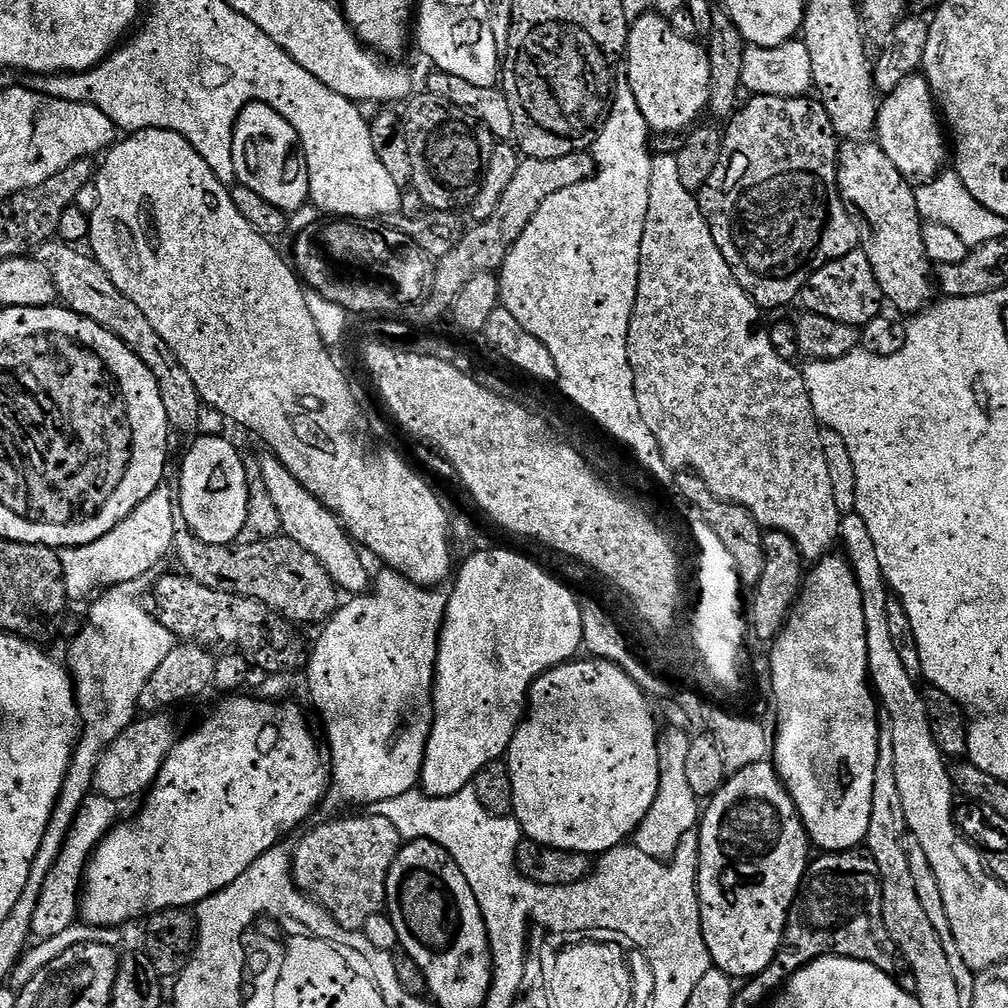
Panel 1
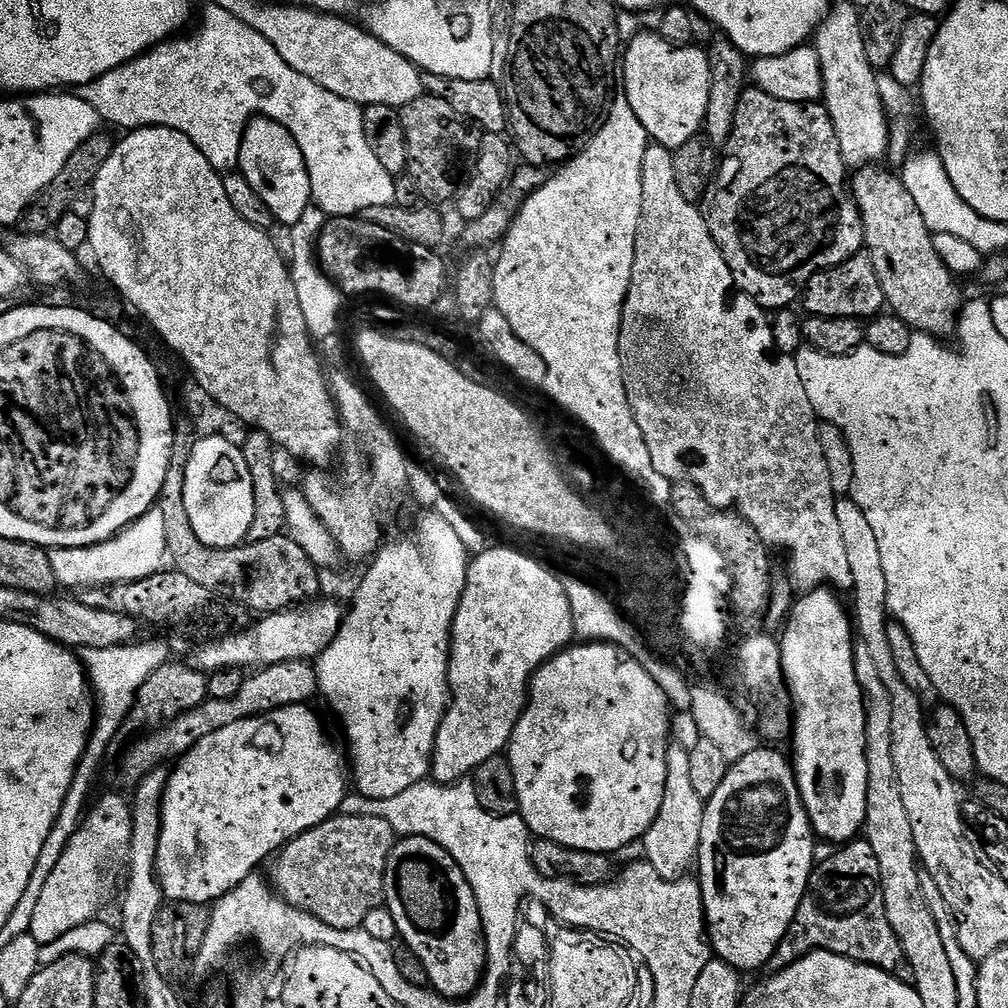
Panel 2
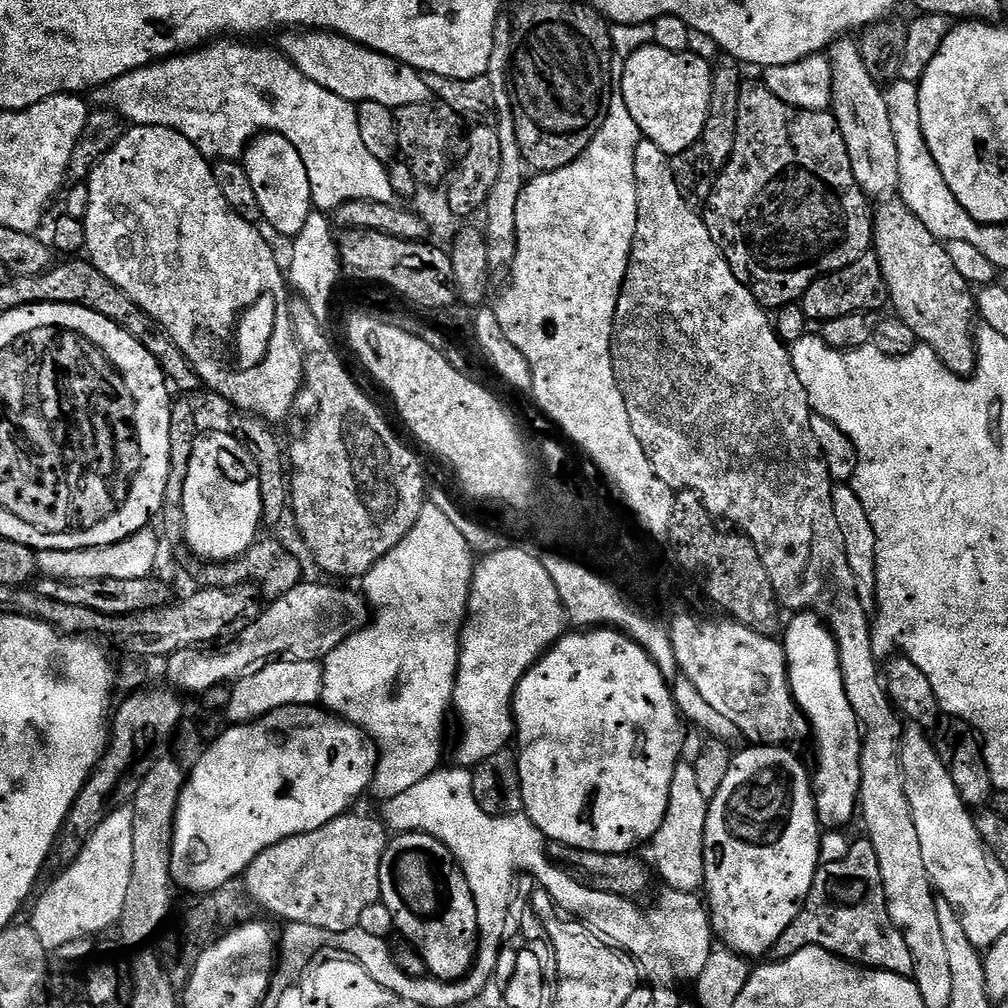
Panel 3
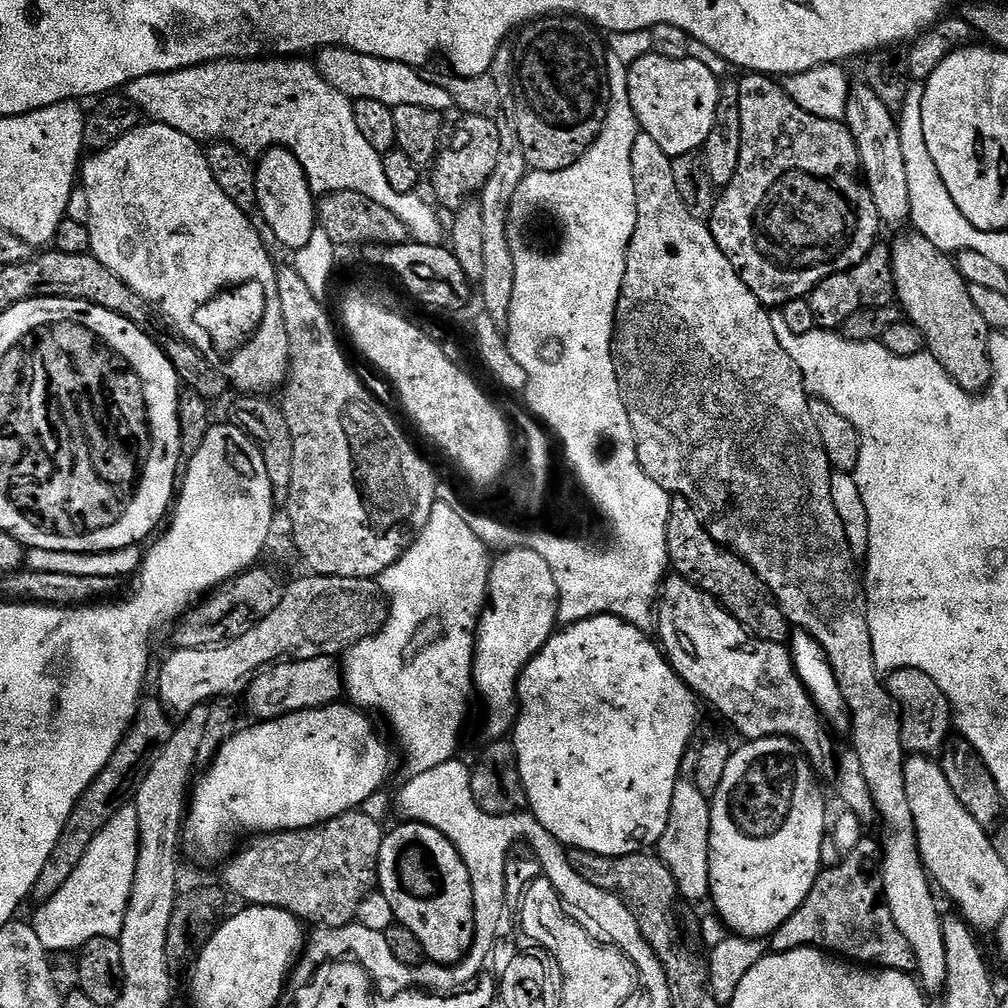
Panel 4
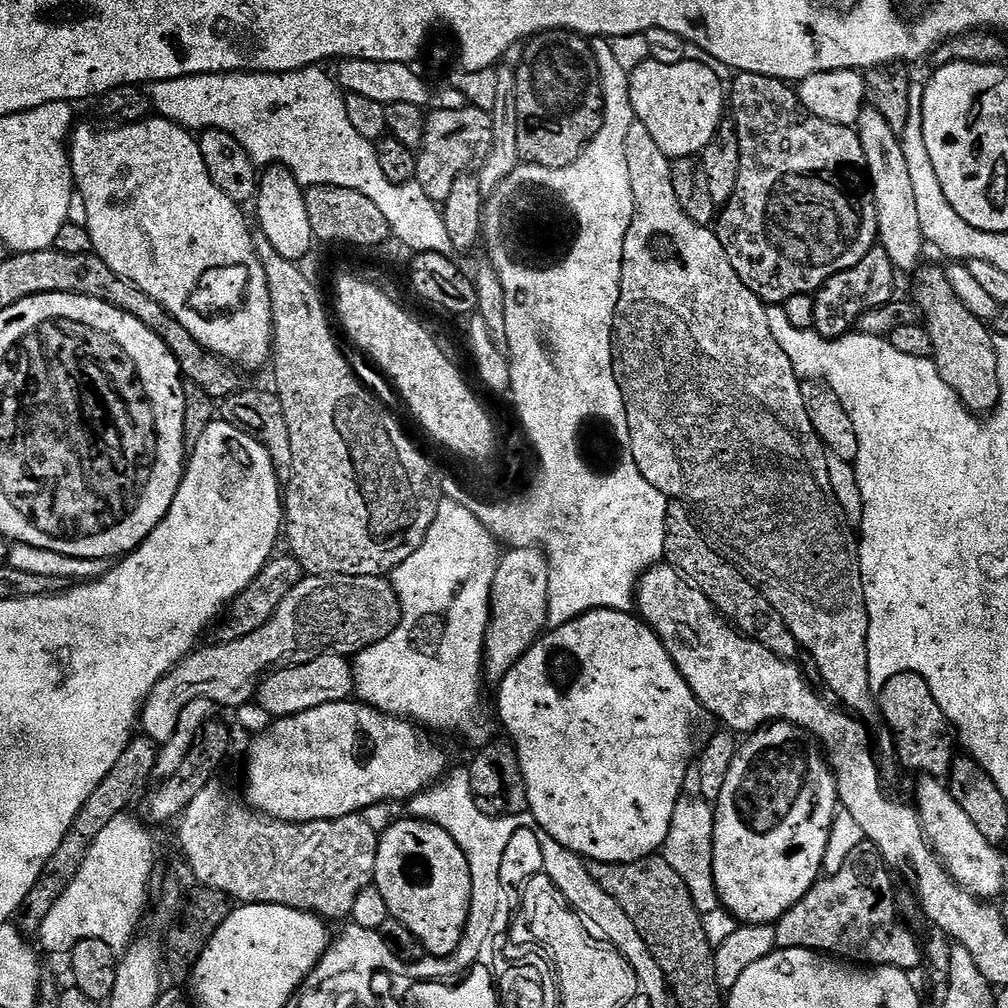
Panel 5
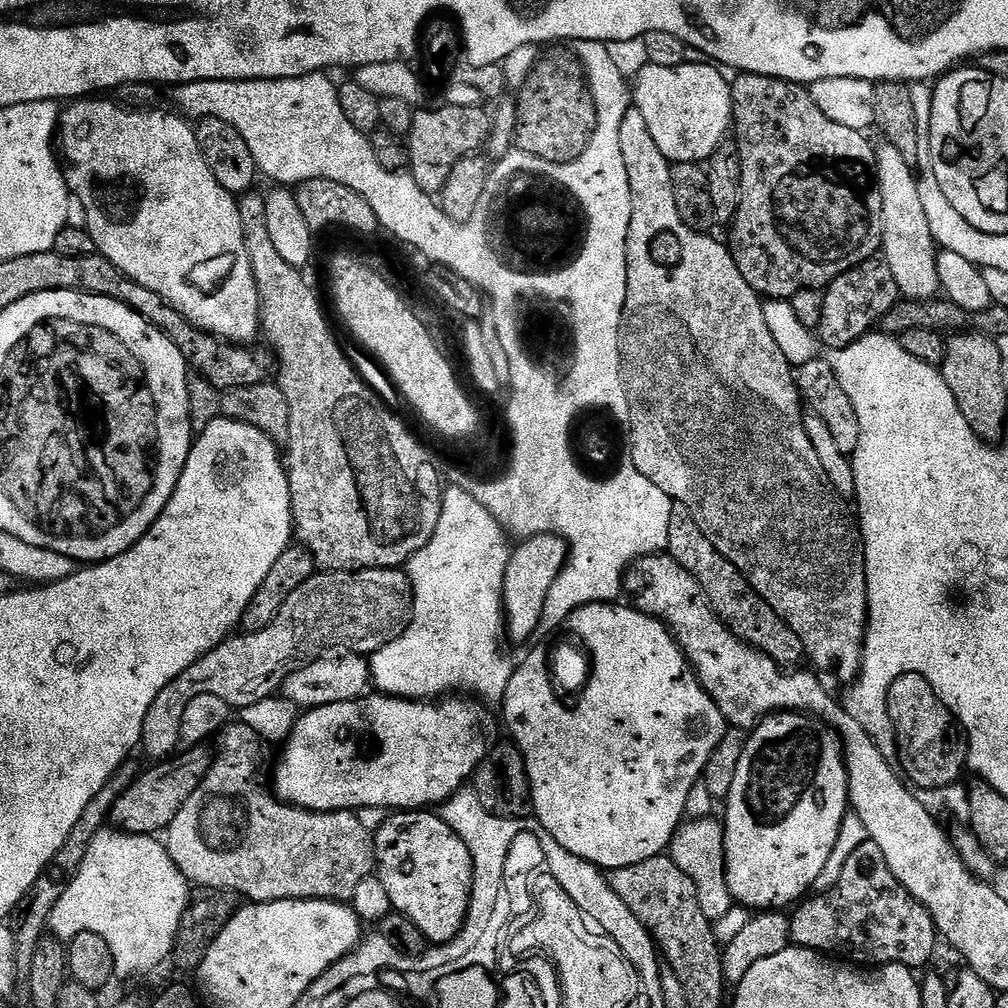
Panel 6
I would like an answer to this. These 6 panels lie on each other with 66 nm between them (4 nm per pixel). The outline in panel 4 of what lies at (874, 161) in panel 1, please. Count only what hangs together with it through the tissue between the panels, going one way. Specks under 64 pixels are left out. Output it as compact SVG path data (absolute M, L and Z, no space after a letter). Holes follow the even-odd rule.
M912 230L909 233L909 236L900 236L890 244L899 307L908 323L918 326L927 355L939 362L949 378L962 390L983 393L992 381L992 363L988 353L990 329L986 318L982 318L974 307L969 285L957 270L955 259L938 251L919 232Z

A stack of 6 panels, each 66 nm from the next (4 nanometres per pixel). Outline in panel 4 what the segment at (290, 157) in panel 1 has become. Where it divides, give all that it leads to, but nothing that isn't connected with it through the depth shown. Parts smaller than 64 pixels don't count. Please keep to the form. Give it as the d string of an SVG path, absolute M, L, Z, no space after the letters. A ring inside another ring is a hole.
M269 148L259 157L256 164L256 185L258 198L256 207L259 215L264 215L272 236L284 248L295 250L310 242L310 234L317 228L316 206L317 197L308 185L306 174L302 170L302 162L294 158L289 148Z

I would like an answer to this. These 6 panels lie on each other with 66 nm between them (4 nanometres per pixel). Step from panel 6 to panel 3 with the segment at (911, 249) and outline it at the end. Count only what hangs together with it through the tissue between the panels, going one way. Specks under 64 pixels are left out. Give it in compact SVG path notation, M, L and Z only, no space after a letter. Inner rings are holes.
M841 38L827 49L829 63L832 64L832 106L831 113L835 116L842 130L842 138L846 142L846 150L850 154L850 166L854 170L854 178L864 195L873 201L880 202L885 198L897 195L898 182L898 145L894 142L894 126L890 126L890 114L886 106L886 98L881 85L866 70L866 62L862 62L860 45L855 39Z

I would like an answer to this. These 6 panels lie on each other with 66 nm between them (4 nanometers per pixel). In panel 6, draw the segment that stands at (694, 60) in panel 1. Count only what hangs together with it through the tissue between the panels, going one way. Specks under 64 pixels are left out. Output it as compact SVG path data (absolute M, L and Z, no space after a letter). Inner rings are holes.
M648 63L645 68L634 77L634 107L642 114L642 118L646 118L646 127L650 130L650 135L654 138L654 143L658 146L658 150L662 150L664 157L672 164L698 164L703 165L714 154L714 150L718 150L718 146L723 144L729 135L730 129L733 127L732 118L732 86L722 78L716 66L709 64L687 64L683 63L673 68L666 66L658 66Z

